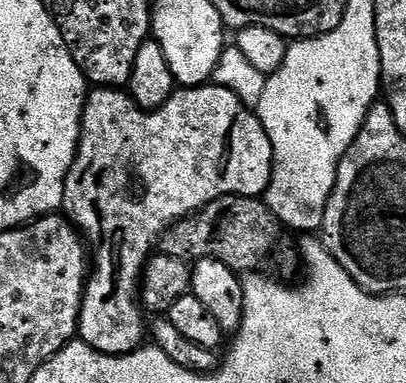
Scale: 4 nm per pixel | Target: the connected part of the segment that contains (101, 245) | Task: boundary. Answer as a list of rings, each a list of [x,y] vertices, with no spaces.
[[[98,86],[86,97],[78,157],[66,179],[62,208],[66,219],[78,229],[92,253],[92,267],[82,292],[77,335],[81,343],[109,356],[123,356],[134,351],[143,343],[142,335],[147,335],[147,321],[142,321],[140,281],[142,269],[163,232],[221,196],[261,197],[272,178],[273,146],[255,109],[245,108],[232,90],[217,86],[182,86],[170,95],[164,106],[153,109],[152,116],[158,124],[178,124],[189,108],[190,144],[138,144],[138,123],[144,112],[130,95],[118,88]]]

